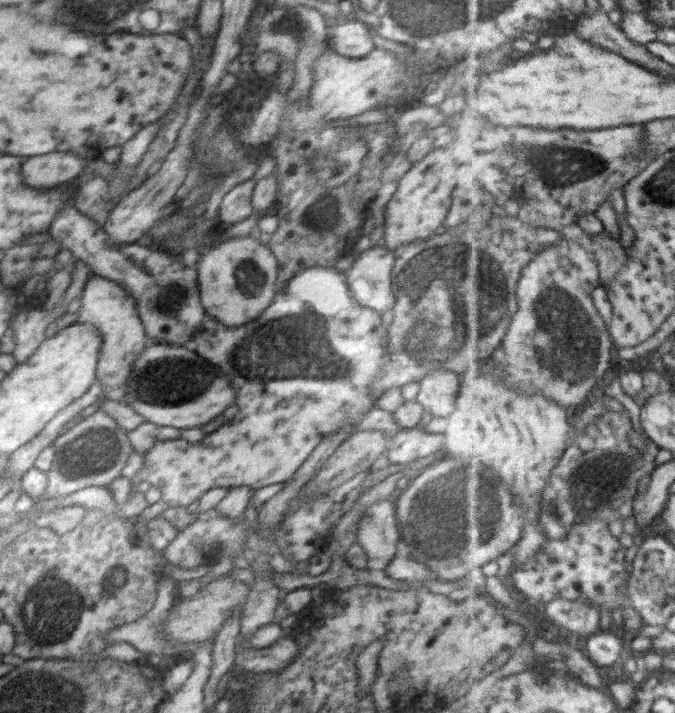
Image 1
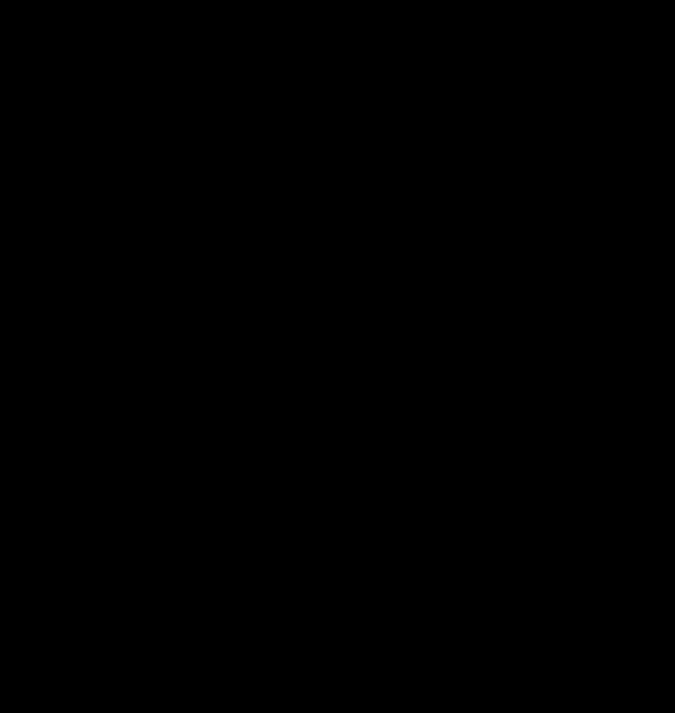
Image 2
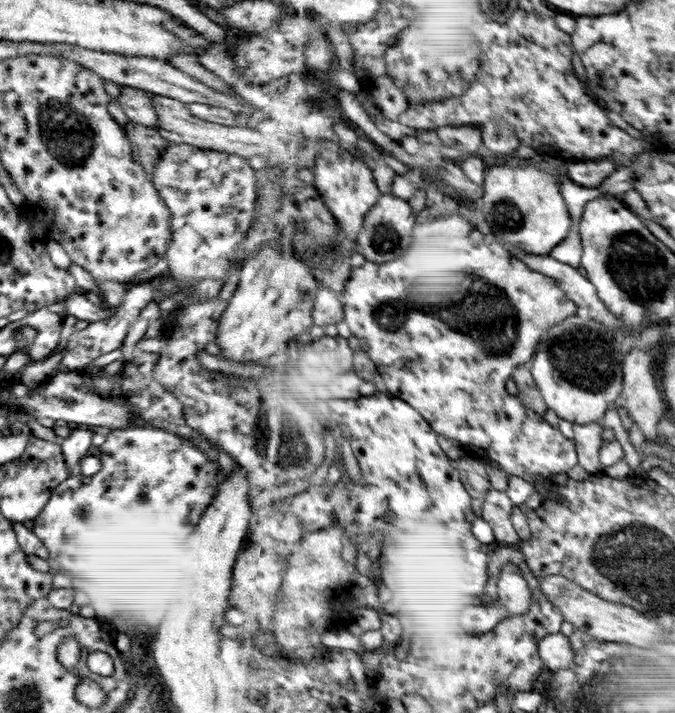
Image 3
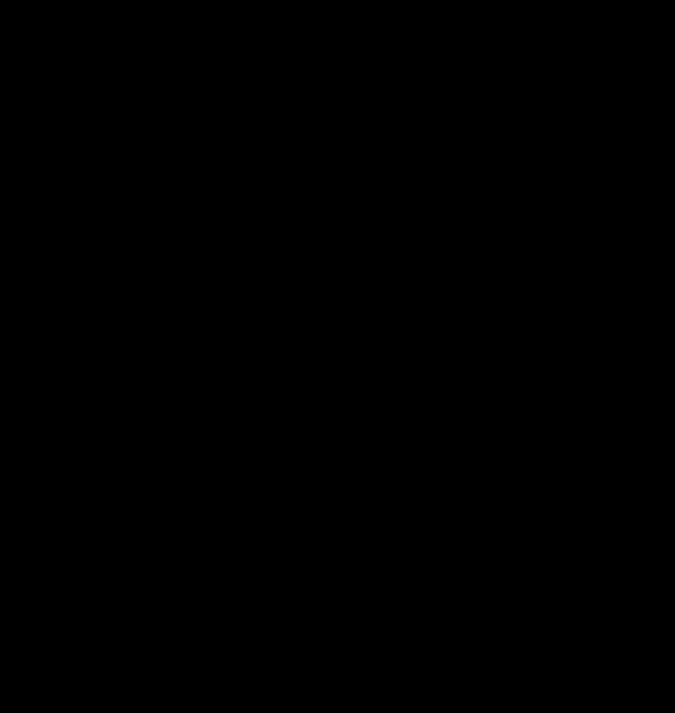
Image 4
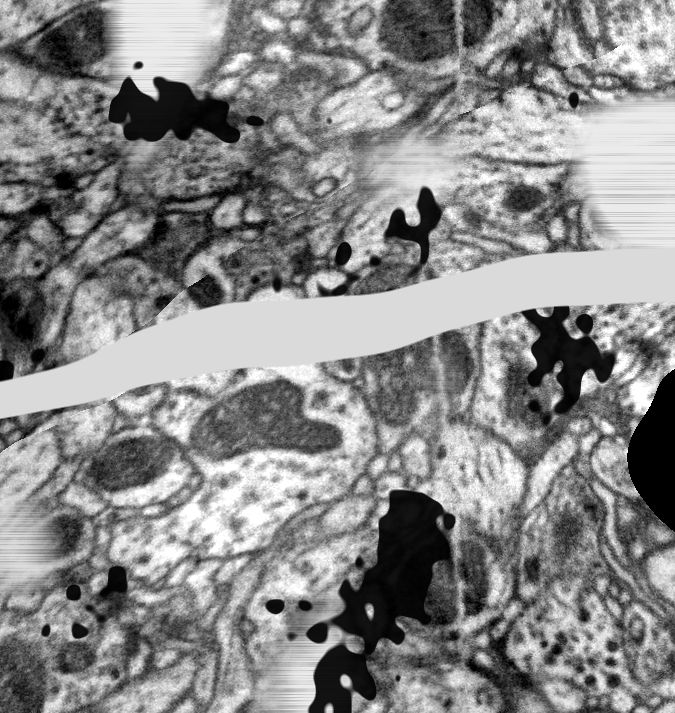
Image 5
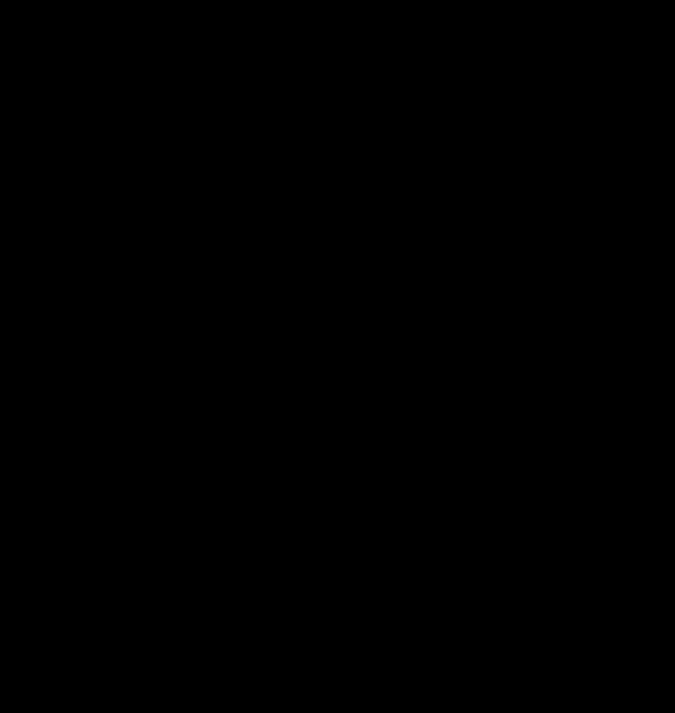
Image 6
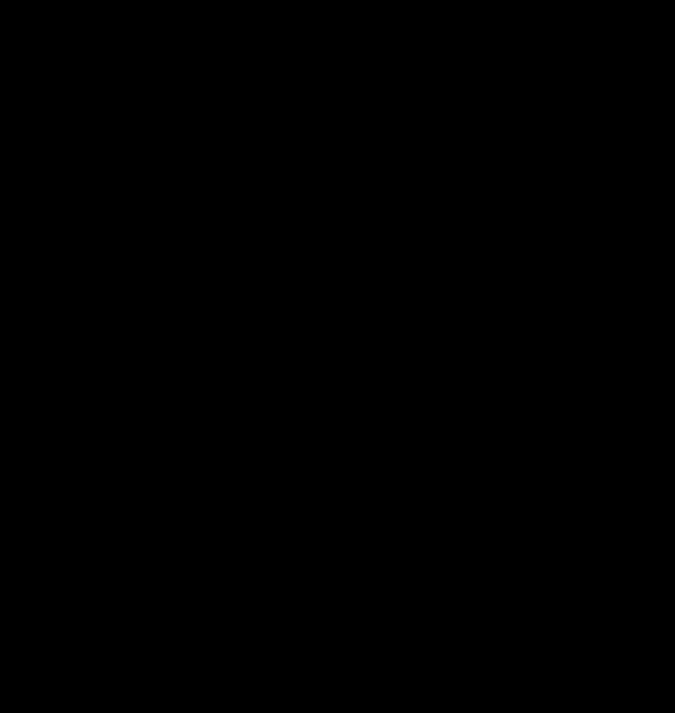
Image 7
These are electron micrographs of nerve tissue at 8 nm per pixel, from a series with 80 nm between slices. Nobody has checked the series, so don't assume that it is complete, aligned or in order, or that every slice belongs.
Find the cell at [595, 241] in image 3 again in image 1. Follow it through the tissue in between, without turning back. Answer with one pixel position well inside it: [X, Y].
[107, 306]

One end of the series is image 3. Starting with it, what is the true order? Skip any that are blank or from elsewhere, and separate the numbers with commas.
3, 5, 1

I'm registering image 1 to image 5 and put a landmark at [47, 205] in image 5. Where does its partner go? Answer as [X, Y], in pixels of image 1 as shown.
[72, 184]

